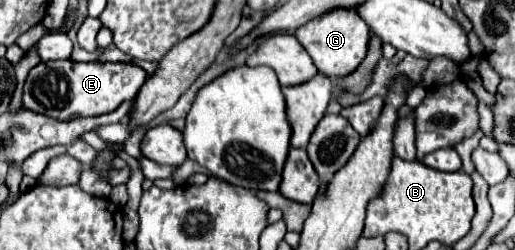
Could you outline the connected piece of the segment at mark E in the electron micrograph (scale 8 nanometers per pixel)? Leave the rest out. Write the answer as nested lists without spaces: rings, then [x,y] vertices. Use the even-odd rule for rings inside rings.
[[[73,59],[35,65],[23,87],[23,105],[35,113],[69,121],[73,117],[95,117],[115,111],[125,99],[135,99],[147,81],[147,73],[135,63],[79,63]]]

